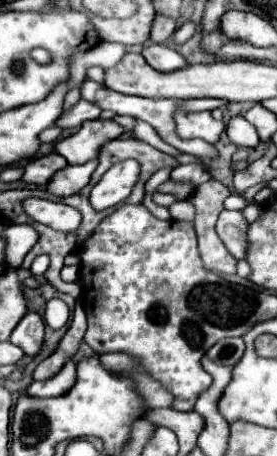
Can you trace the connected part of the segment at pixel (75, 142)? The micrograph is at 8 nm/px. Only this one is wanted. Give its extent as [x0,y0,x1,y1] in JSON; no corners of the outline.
[55,119,125,163]

